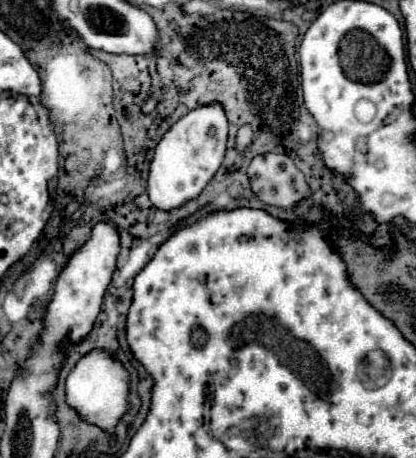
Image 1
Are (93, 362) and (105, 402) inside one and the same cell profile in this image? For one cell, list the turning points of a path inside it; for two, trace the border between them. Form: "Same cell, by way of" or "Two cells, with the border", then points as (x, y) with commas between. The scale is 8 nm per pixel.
Same cell, by way of (101, 382)

